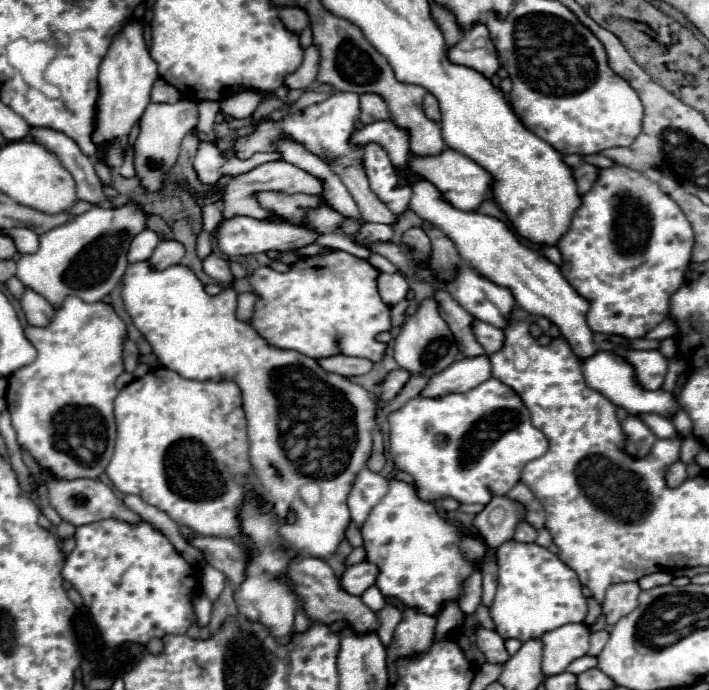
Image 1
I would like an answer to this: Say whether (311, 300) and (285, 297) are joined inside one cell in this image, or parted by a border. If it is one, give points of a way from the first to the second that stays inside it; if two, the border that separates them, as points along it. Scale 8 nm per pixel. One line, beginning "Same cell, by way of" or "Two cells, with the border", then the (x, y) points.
Same cell, by way of (294, 292)

